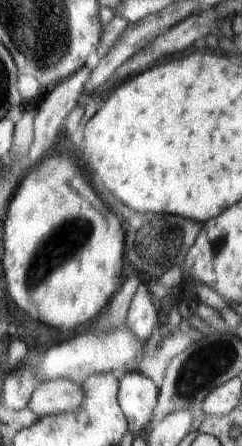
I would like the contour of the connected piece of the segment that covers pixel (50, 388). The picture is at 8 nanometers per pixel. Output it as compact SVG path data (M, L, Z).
M47 380L34 392L29 408L42 417L75 412L83 402L83 394L82 385L72 380Z

